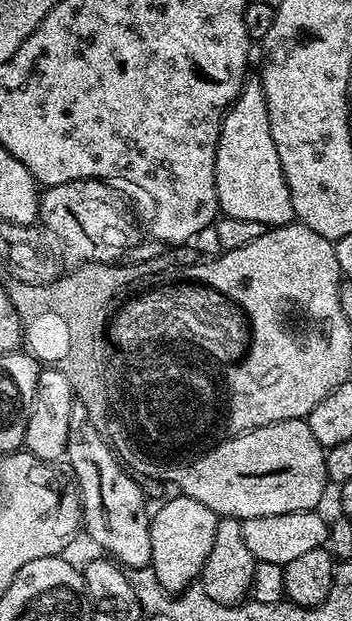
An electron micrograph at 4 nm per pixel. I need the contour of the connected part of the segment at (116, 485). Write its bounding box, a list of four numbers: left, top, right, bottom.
[65,404,152,570]

